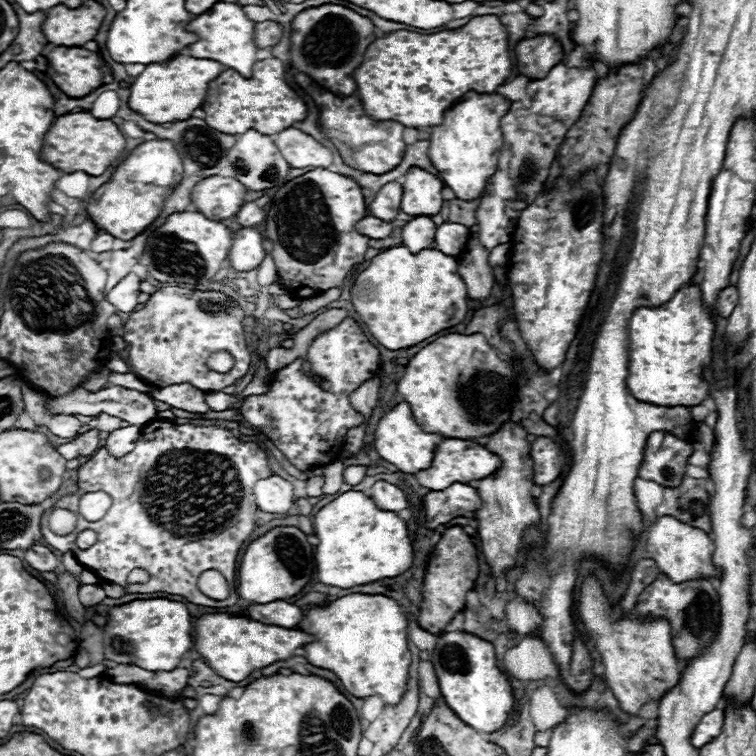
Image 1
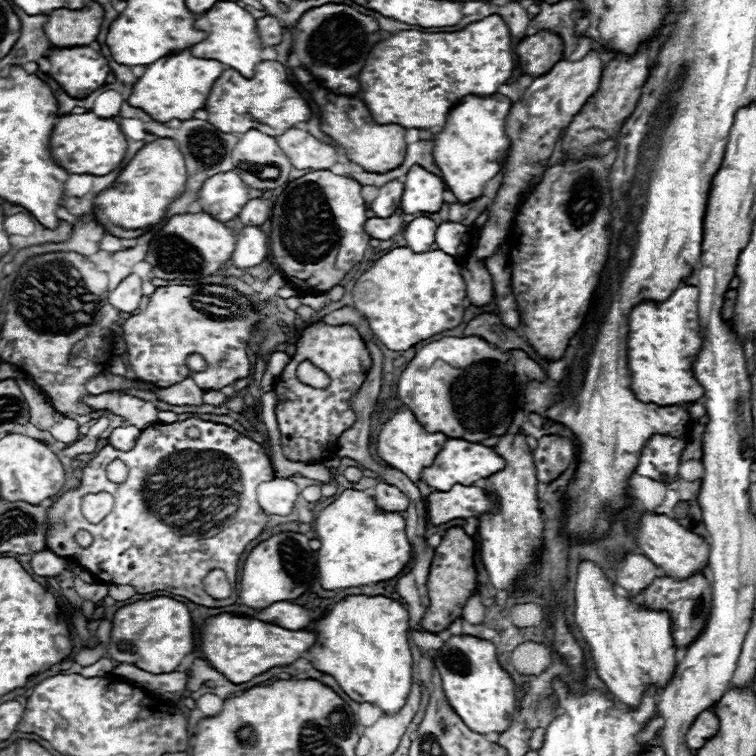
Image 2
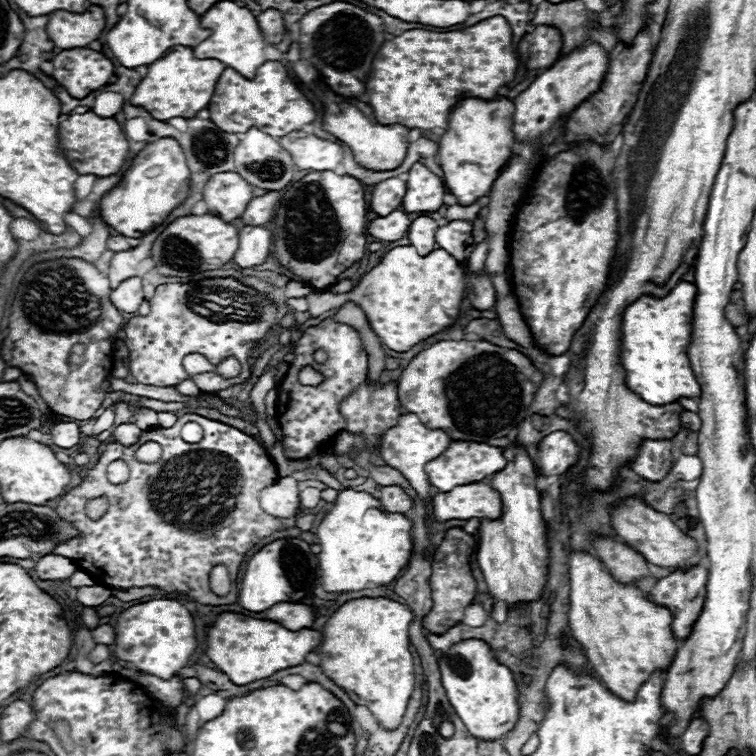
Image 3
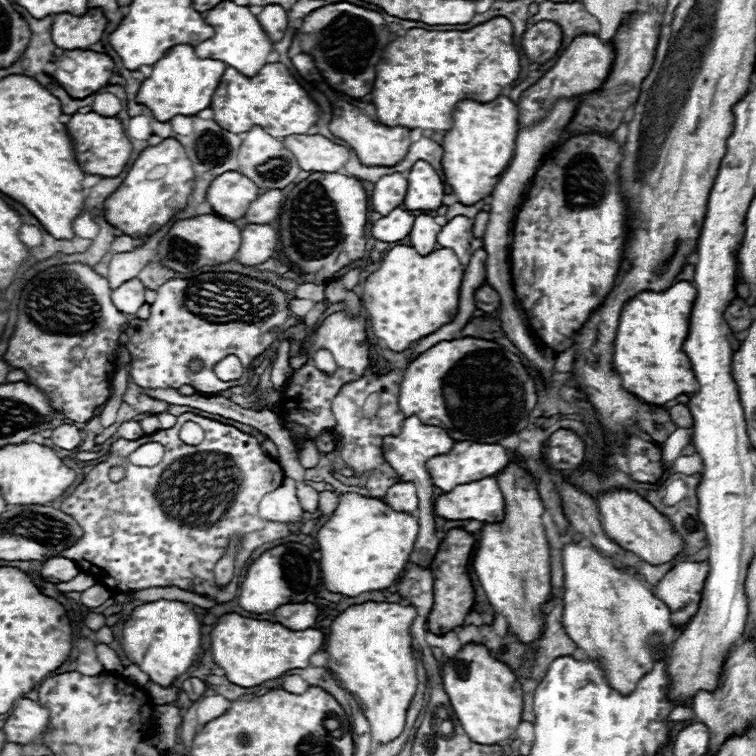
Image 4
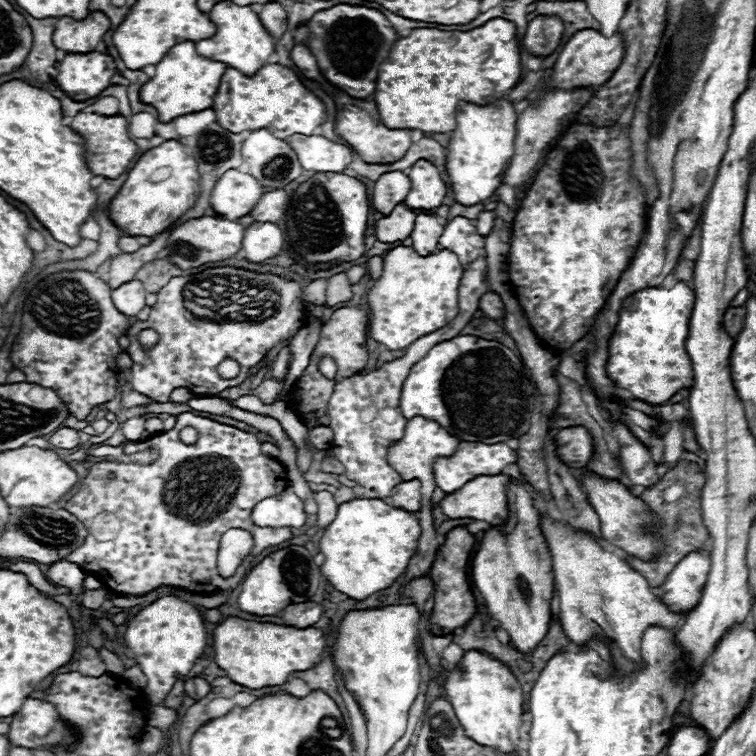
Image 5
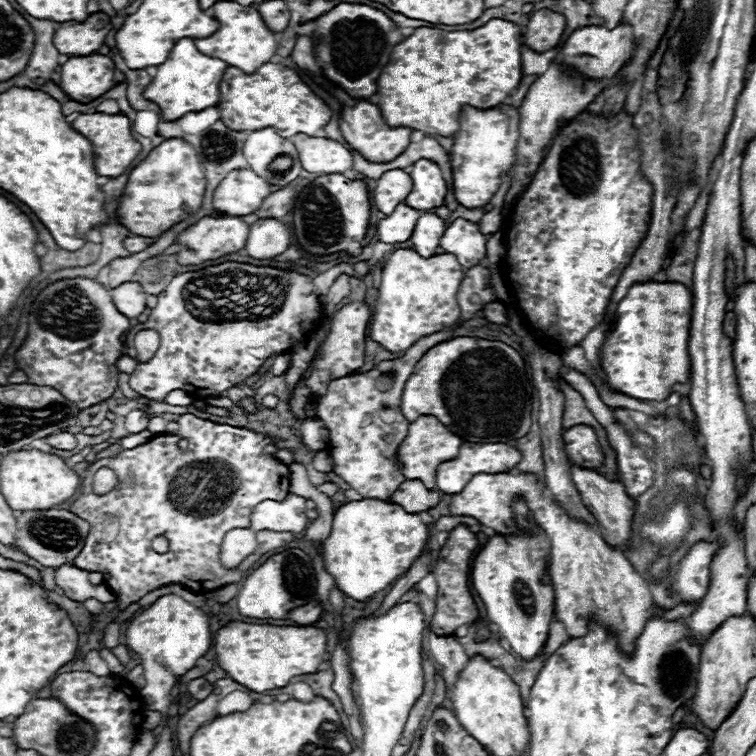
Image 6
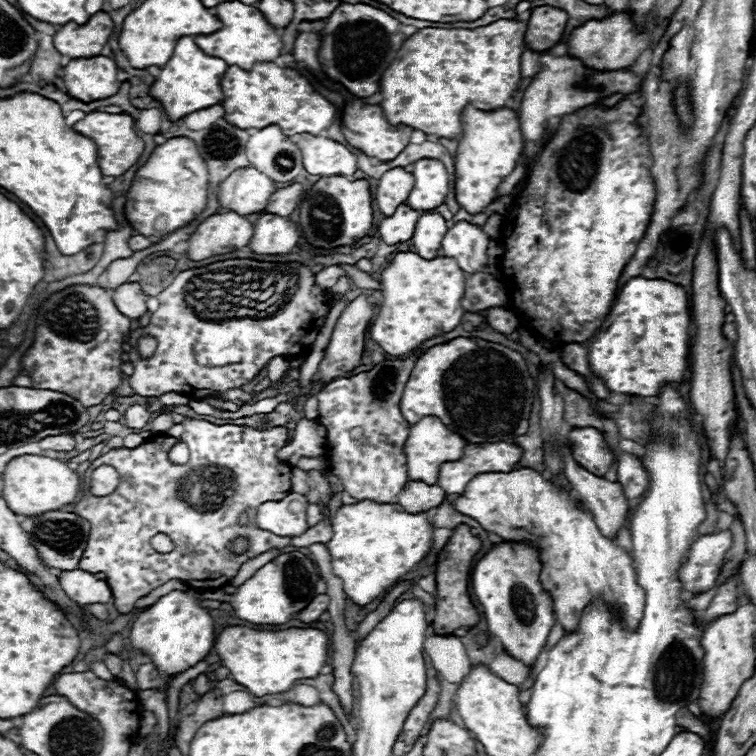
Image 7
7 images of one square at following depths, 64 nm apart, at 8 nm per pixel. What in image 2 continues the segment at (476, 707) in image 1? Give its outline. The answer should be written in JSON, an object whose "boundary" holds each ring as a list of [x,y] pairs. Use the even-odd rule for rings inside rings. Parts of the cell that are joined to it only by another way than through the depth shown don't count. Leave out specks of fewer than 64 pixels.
{"boundary":[[[452,636],[436,654],[434,664],[442,676],[442,688],[448,704],[478,734],[500,734],[510,728],[510,718],[516,710],[514,680],[498,664],[494,644],[474,636]]]}

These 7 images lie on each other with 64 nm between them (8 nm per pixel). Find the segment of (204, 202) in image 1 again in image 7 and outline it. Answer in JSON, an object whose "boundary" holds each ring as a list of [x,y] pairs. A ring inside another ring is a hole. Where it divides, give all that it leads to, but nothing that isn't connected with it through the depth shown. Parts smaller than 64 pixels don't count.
{"boundary":[[[240,168],[240,170],[232,172],[232,176],[228,176],[228,180],[224,180],[224,184],[220,184],[218,200],[230,212],[240,212],[242,216],[248,216],[248,214],[262,212],[268,206],[268,200],[276,190],[278,190],[278,184],[274,180],[270,180],[266,174],[262,174],[260,170]]]}

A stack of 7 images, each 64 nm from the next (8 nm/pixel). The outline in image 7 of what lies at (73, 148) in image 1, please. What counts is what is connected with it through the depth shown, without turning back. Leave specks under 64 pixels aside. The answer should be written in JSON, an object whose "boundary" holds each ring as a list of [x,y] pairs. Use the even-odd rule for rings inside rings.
{"boundary":[[[90,112],[80,122],[74,124],[74,130],[98,146],[98,166],[104,176],[122,176],[130,166],[138,162],[144,152],[144,140],[136,134],[136,120],[126,114],[106,114],[106,112]]]}

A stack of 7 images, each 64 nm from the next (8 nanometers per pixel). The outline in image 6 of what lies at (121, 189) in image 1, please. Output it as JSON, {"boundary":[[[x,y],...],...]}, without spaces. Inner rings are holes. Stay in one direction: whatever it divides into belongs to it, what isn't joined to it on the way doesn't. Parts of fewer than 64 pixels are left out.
{"boundary":[[[168,138],[130,172],[122,202],[118,206],[118,218],[130,232],[154,238],[198,212],[204,200],[204,190],[206,174],[196,150],[182,138]]]}

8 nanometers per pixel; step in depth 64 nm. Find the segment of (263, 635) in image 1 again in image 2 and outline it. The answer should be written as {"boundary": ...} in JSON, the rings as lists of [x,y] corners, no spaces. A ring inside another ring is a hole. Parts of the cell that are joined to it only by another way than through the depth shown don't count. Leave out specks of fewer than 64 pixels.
{"boundary":[[[218,614],[208,618],[202,630],[202,652],[212,668],[222,672],[230,682],[244,684],[276,666],[288,666],[302,658],[310,646],[316,644],[316,632],[286,630],[282,626],[262,622],[256,618],[238,618],[232,614]]]}

